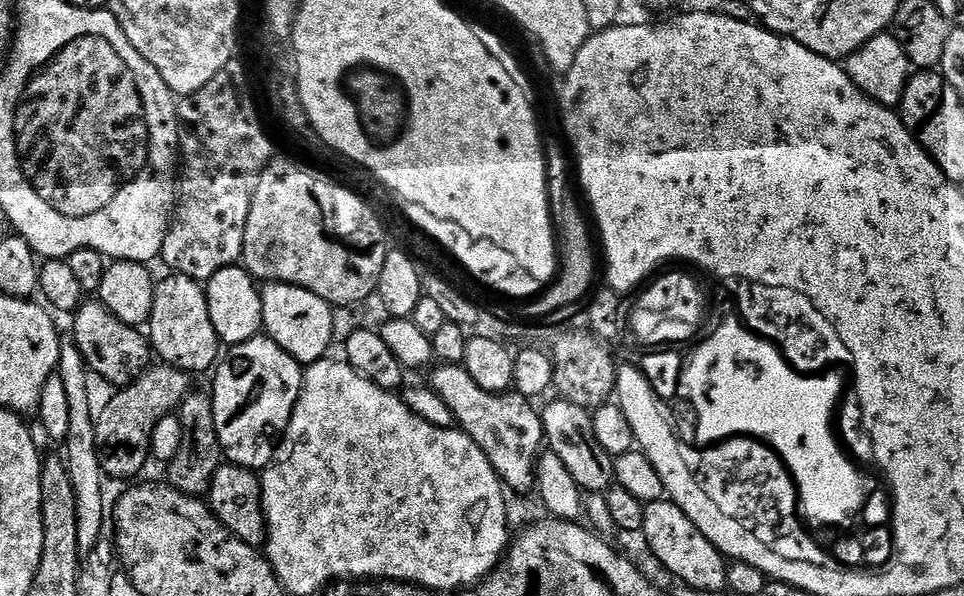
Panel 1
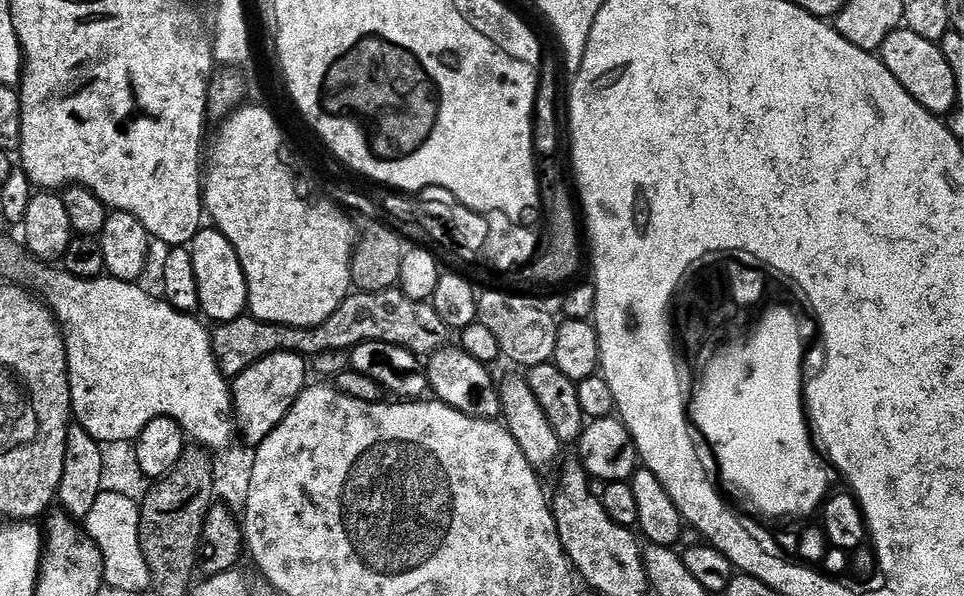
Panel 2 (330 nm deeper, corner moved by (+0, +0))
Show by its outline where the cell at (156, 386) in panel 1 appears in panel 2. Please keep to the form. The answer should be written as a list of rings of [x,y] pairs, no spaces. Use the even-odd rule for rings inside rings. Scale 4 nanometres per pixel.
[[[387,288],[384,292],[353,291],[340,303],[338,310],[326,318],[326,322],[313,328],[271,324],[245,314],[217,327],[211,333],[213,354],[221,374],[226,378],[242,375],[247,368],[254,366],[254,362],[275,352],[289,352],[311,358],[323,352],[351,350],[366,342],[386,342],[427,358],[449,343],[448,335],[450,329],[442,322],[431,303],[406,298],[396,288]]]

